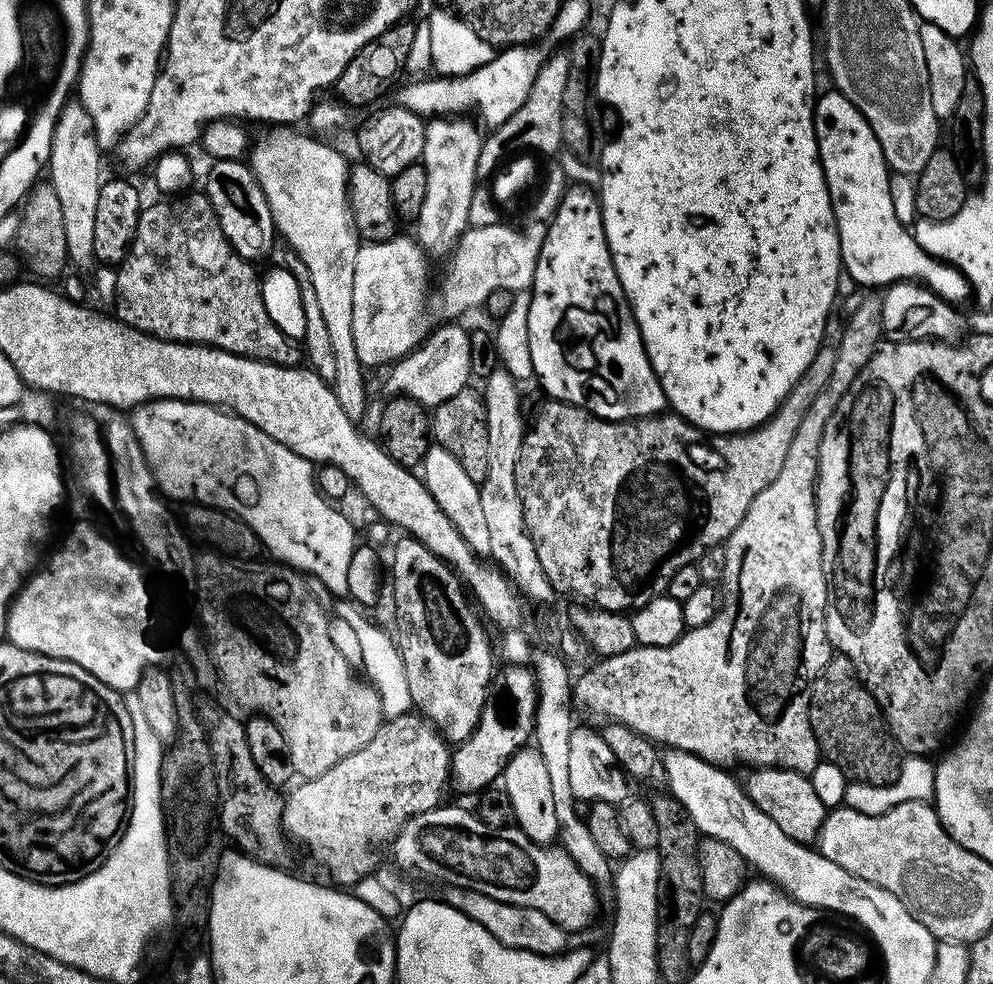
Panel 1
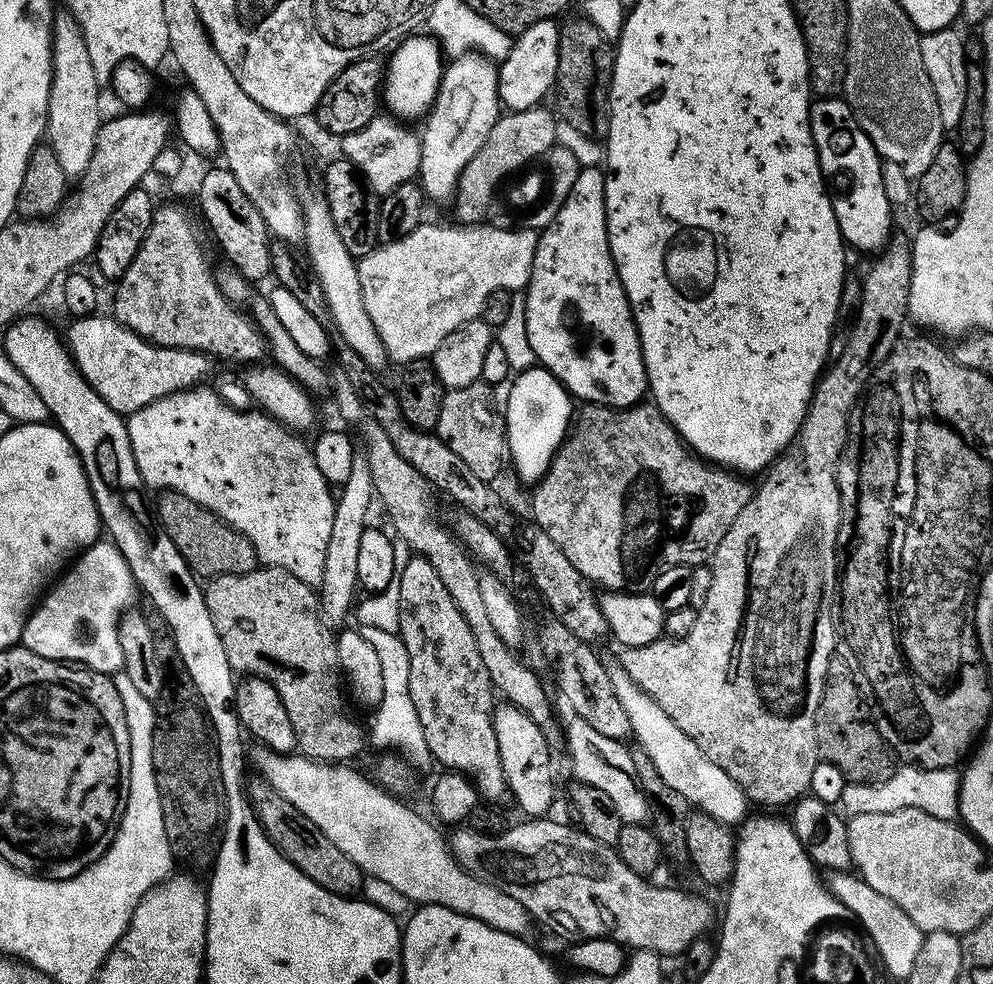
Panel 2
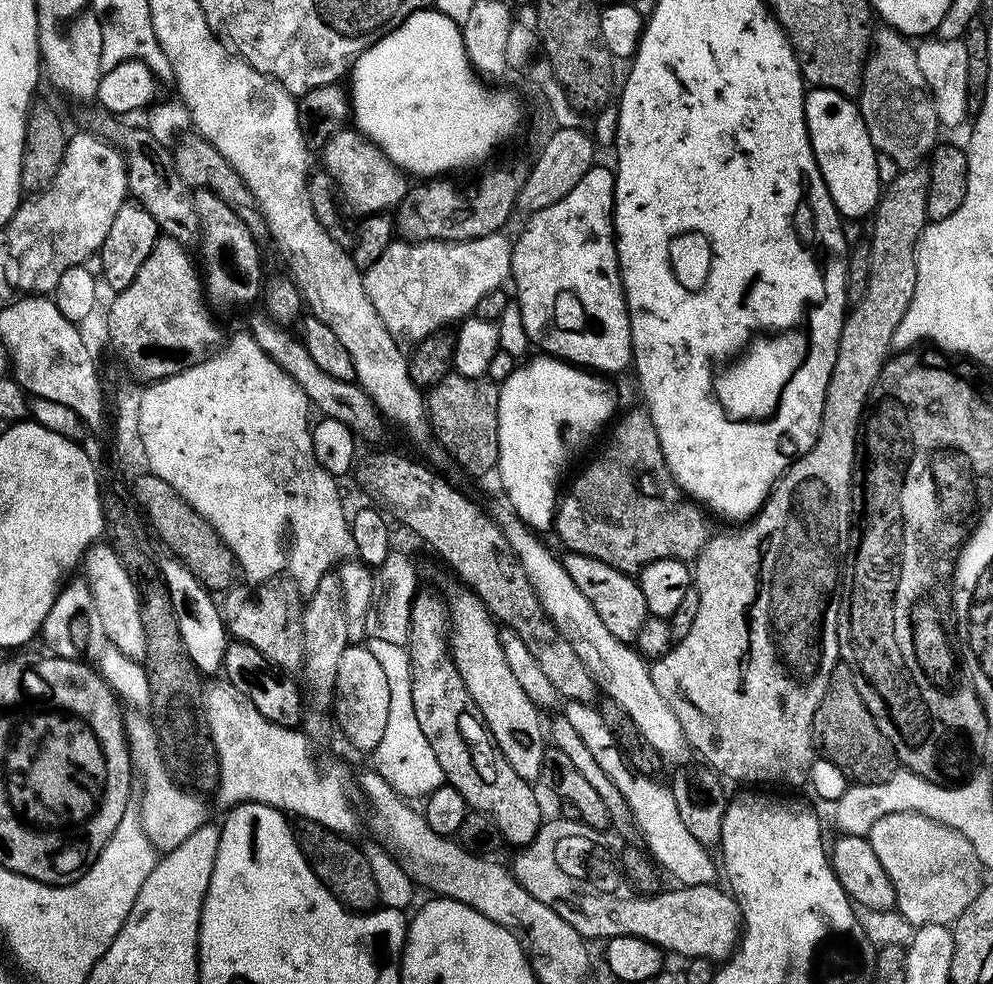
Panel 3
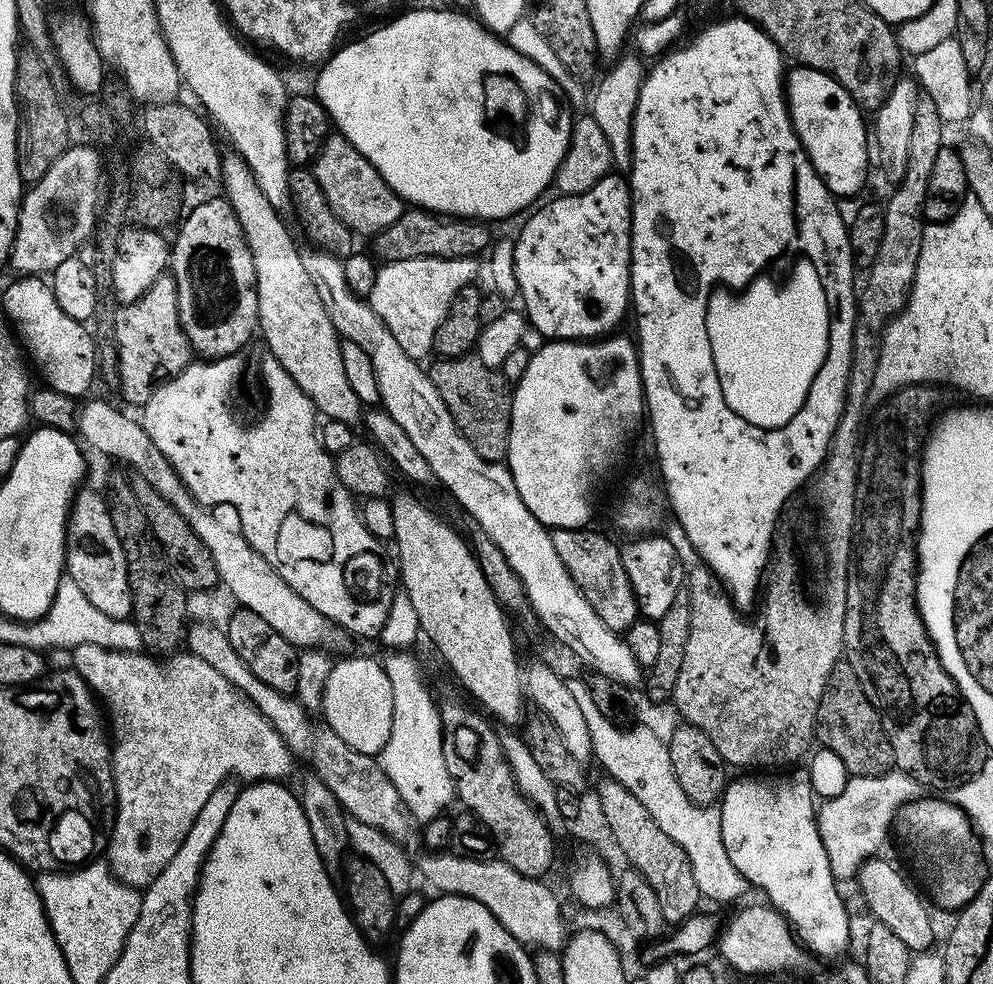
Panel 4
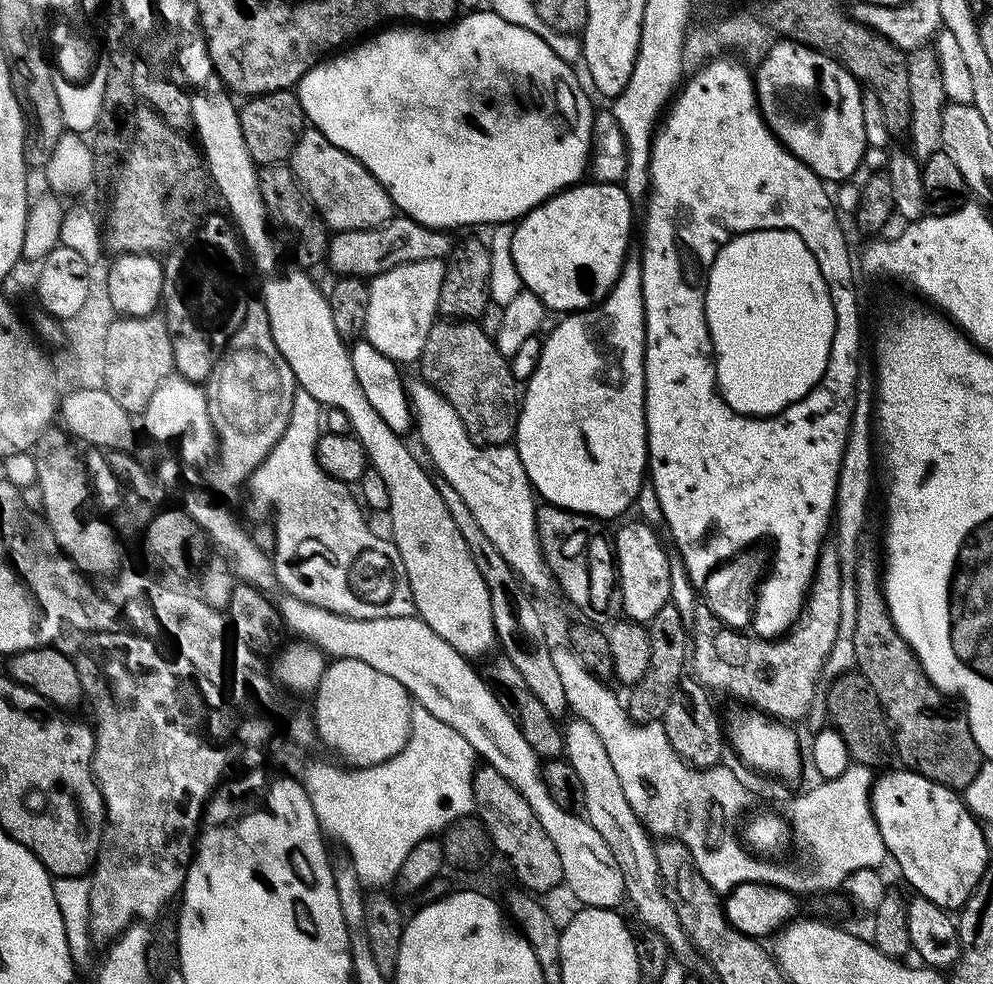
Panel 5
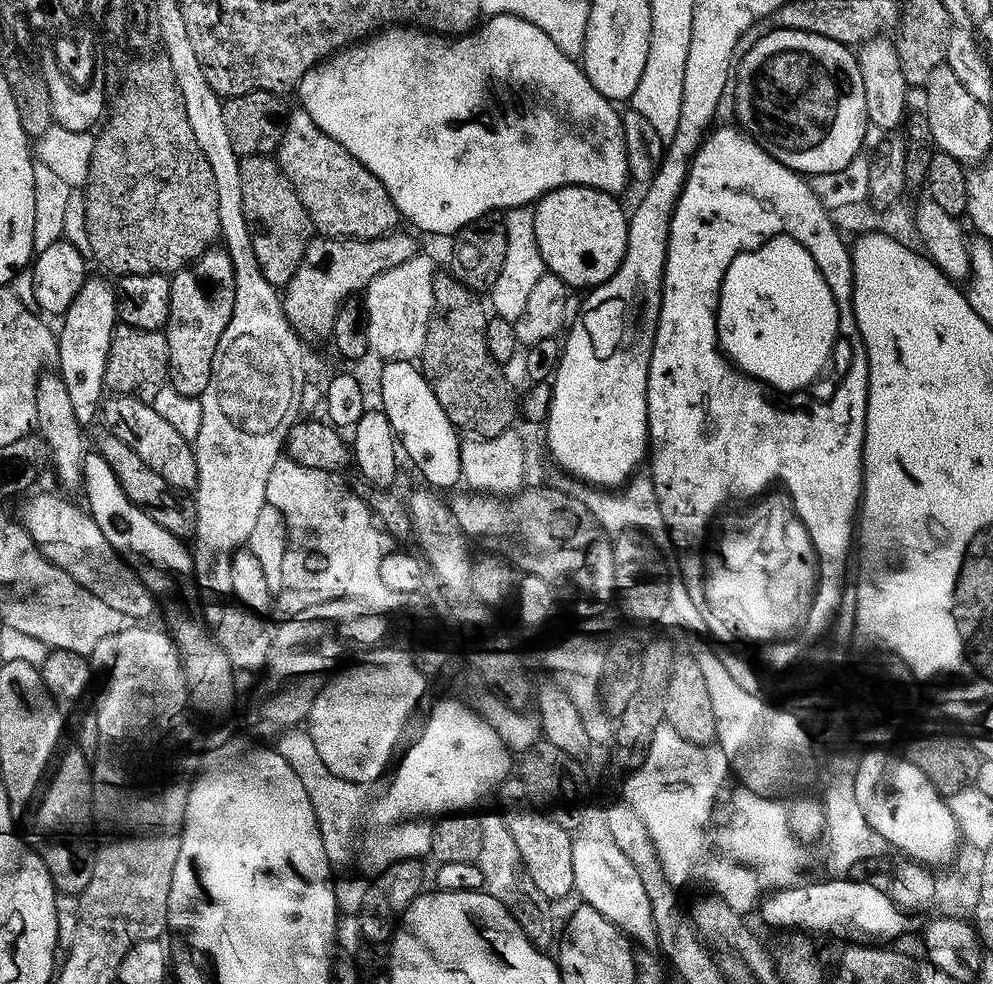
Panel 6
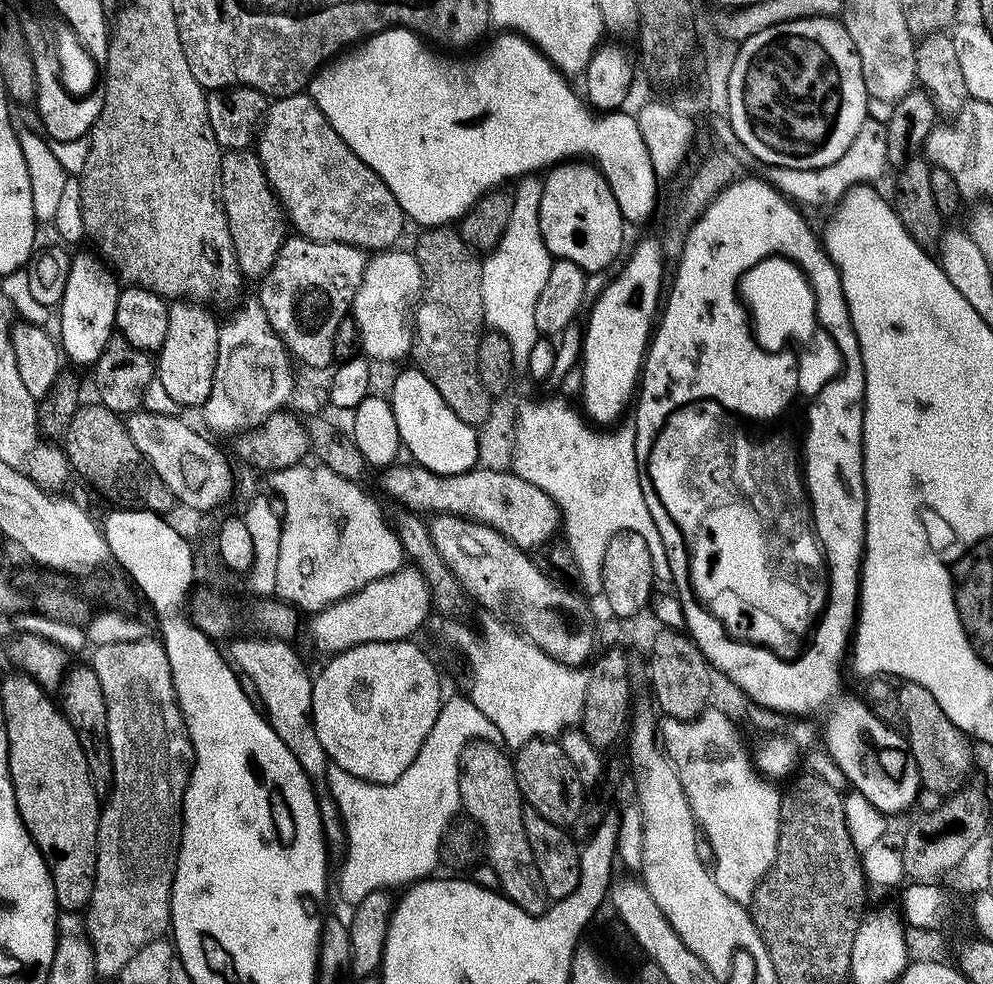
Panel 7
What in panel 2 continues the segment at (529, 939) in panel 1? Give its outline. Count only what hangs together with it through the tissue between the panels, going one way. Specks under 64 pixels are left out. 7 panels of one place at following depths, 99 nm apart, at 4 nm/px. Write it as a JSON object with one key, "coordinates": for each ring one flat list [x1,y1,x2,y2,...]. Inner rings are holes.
{"coordinates":[[263,746,253,747,250,764,257,768,259,779,266,781,275,792,282,794,298,814,306,814,310,822,350,862,360,867,365,877,382,878,382,882,394,886,398,894,406,894,413,905,437,904,454,910,463,916,481,920,494,930,502,930,511,936,529,935,534,921,526,906,518,898,510,898,498,886,487,884,469,872,454,857,446,836,437,825,419,816,403,804,391,791,348,768,347,763,311,760,303,754,271,752]]}

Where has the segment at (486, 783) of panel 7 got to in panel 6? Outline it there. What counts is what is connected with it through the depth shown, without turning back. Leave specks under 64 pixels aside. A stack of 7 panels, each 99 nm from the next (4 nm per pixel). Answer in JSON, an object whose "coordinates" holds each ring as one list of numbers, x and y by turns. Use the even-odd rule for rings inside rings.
{"coordinates":[[484,814,480,816,480,821,482,822,482,854,478,863,484,875,486,891,504,903,506,910,518,922,520,929,528,935,528,941,535,948,551,949,558,940,556,916,552,913,553,901,548,900,546,894,542,894,542,890,538,890,534,878,530,876,530,870,526,870,526,862,522,860,522,853,514,842,514,834,510,834,507,819,503,815]]}

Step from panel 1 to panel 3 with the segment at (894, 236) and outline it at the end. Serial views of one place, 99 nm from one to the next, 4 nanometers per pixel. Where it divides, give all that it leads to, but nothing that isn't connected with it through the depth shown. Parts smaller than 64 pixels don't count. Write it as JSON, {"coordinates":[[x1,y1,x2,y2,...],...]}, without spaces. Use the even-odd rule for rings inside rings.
{"coordinates":[[813,87,804,98,804,117,816,165,837,212,845,221,871,217,882,185,876,165,877,151,870,142,857,101,829,88]]}

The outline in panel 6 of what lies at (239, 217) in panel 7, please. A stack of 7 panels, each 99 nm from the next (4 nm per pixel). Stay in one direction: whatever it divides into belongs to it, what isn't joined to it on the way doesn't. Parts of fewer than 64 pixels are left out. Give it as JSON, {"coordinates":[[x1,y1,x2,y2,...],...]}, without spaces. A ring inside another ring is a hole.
{"coordinates":[[271,155,240,157,242,178,242,214,250,230,250,242,254,246,254,258,258,258,258,270,266,282,283,286,288,283,308,243,314,238,314,229,298,198,298,190,290,186,290,178]]}

